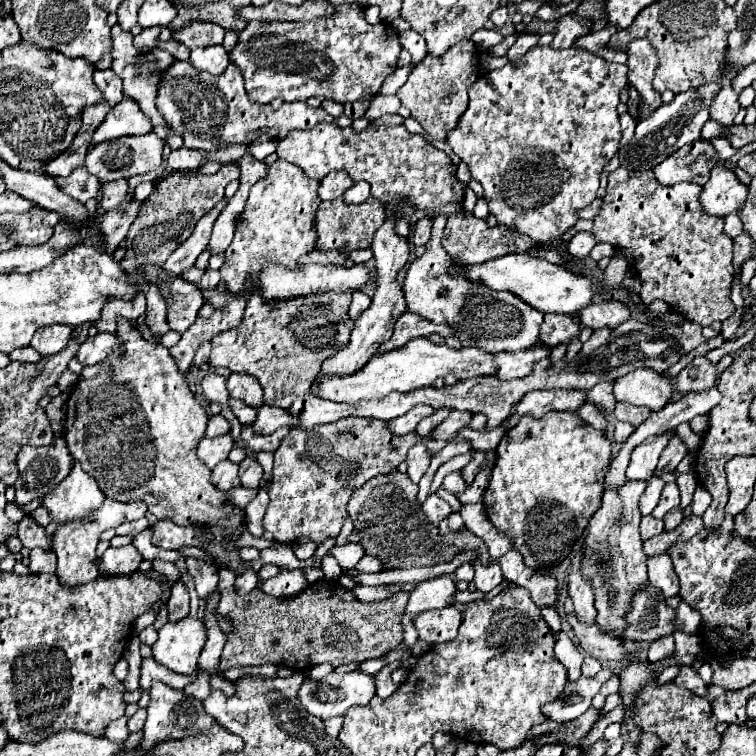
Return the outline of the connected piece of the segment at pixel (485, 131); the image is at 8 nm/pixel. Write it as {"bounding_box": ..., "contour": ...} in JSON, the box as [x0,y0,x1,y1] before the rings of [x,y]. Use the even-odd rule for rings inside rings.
{"bounding_box":[446,46,628,242],"contour":[[[534,46],[522,60],[518,62],[508,62],[504,68],[500,70],[492,70],[484,76],[480,76],[476,80],[476,84],[472,84],[470,92],[470,102],[466,112],[460,116],[458,124],[454,130],[448,132],[446,142],[450,144],[450,148],[460,156],[460,160],[470,168],[470,174],[474,180],[478,180],[484,188],[484,198],[490,206],[490,212],[498,218],[500,224],[504,226],[512,226],[516,228],[520,234],[530,236],[534,242],[548,242],[548,240],[558,240],[564,236],[564,232],[574,226],[576,218],[576,210],[588,206],[598,192],[600,186],[600,174],[604,164],[616,154],[618,144],[620,144],[620,122],[618,122],[618,112],[616,106],[620,102],[620,90],[628,84],[626,78],[628,66],[626,64],[614,64],[614,62],[606,62],[604,58],[600,58],[598,54],[592,54],[584,48],[566,48],[566,50],[554,50],[550,46]]]}

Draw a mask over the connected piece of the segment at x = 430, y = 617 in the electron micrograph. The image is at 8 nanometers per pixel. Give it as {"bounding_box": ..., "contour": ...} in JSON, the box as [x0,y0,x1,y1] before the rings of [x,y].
{"bounding_box":[414,606,462,646],"contour":[[[446,606],[440,610],[426,610],[414,618],[414,626],[418,636],[426,640],[430,646],[454,640],[460,628],[462,614],[454,606]]]}

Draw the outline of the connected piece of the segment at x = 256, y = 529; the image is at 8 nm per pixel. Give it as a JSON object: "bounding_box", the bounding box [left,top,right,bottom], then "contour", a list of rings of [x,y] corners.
{"bounding_box":[246,488,268,536],"contour":[[[260,488],[258,496],[246,506],[246,514],[248,514],[248,532],[252,532],[252,536],[262,536],[264,534],[264,526],[262,526],[262,518],[268,506],[268,492],[264,488]]]}

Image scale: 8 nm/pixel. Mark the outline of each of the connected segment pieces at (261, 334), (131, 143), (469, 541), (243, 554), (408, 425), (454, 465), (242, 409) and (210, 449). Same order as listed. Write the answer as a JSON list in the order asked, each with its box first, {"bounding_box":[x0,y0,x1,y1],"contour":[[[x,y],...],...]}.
[{"bounding_box":[210,292,352,408],"contour":[[[256,292],[248,300],[240,328],[210,340],[210,366],[224,366],[232,372],[254,376],[262,384],[264,404],[290,408],[296,396],[308,394],[322,362],[348,344],[352,332],[348,306],[350,296],[328,292],[328,296],[312,296],[312,300],[288,300],[288,304],[276,304],[276,308],[264,308]]]},{"bounding_box":[86,134,164,180],"contour":[[[148,134],[148,136],[128,136],[128,138],[120,138],[114,142],[102,142],[96,144],[88,150],[86,156],[86,170],[90,174],[94,174],[98,180],[124,180],[124,178],[132,178],[132,176],[142,176],[142,174],[150,174],[156,172],[162,166],[162,148],[164,148],[164,140],[158,138],[156,134]]]},{"bounding_box":[348,470,488,568],"contour":[[[398,470],[390,474],[382,474],[376,478],[370,478],[364,486],[356,488],[350,502],[348,502],[348,516],[354,522],[354,528],[360,528],[364,532],[364,548],[366,554],[374,554],[382,560],[386,568],[412,568],[412,566],[428,566],[428,564],[440,564],[452,560],[456,554],[472,548],[478,552],[478,560],[482,564],[488,564],[488,548],[486,544],[474,536],[470,530],[448,534],[446,540],[442,540],[440,530],[432,528],[428,520],[424,520],[424,512],[420,504],[416,502],[418,486],[408,478],[408,474],[402,474]]]},{"bounding_box":[239,547,263,573],"contour":[[[244,547],[240,549],[239,556],[243,561],[256,563],[256,573],[258,573],[263,566],[260,562],[259,551],[256,550],[254,547]]]},{"bounding_box":[388,404,432,436],"contour":[[[418,404],[416,408],[408,410],[406,414],[394,418],[394,420],[388,420],[388,430],[396,436],[404,436],[408,432],[414,432],[416,430],[416,424],[424,418],[424,416],[430,416],[432,414],[432,408],[424,406],[424,404]]]},{"bounding_box":[429,452,472,495],"contour":[[[467,452],[466,454],[454,456],[448,462],[442,464],[438,469],[432,481],[431,488],[429,490],[429,495],[435,493],[442,485],[444,477],[453,471],[461,470],[465,465],[467,465],[472,458],[472,453]]]},{"bounding_box":[228,400,256,426],"contour":[[[230,400],[228,406],[236,414],[236,418],[240,420],[242,426],[252,426],[254,424],[254,420],[256,420],[256,410],[254,408],[248,408],[246,404],[240,404],[238,400]]]},{"bounding_box":[198,434,234,468],"contour":[[[224,434],[220,438],[206,438],[200,442],[200,448],[198,448],[198,456],[200,460],[204,460],[204,464],[208,468],[214,468],[218,462],[226,460],[230,450],[234,448],[234,438],[232,434]]]}]

